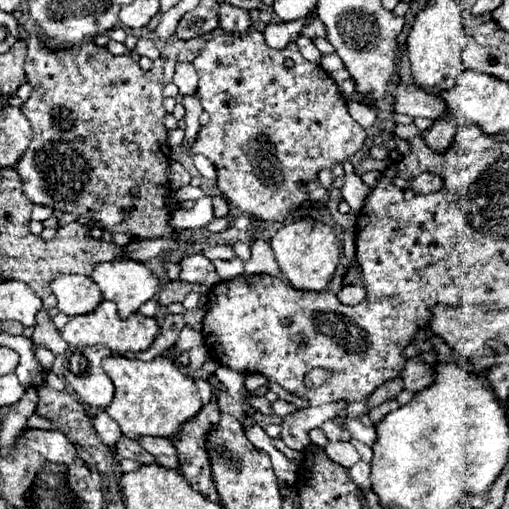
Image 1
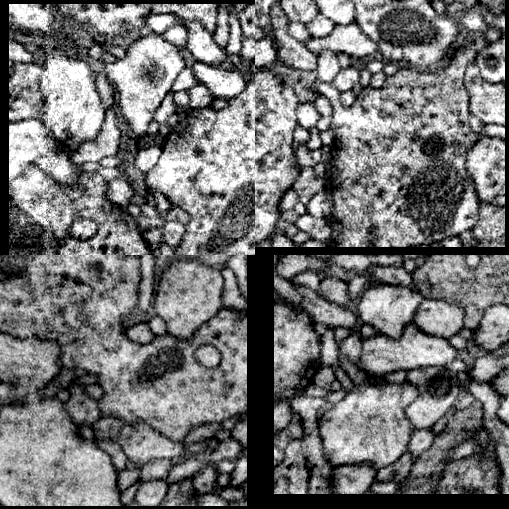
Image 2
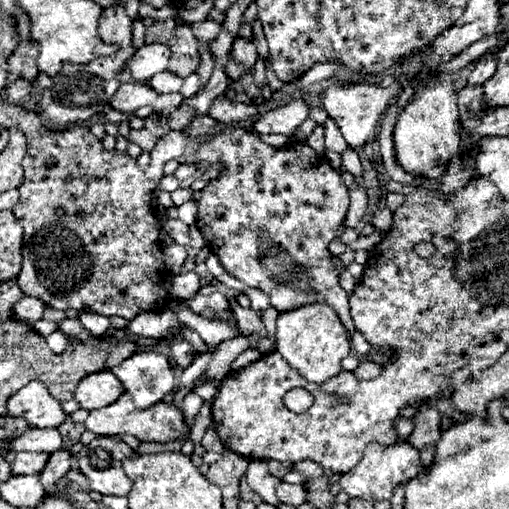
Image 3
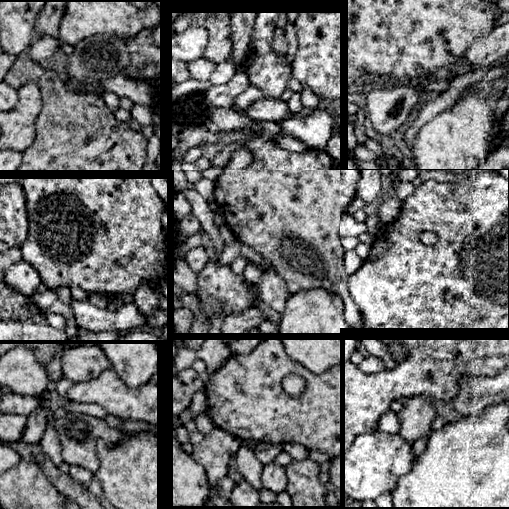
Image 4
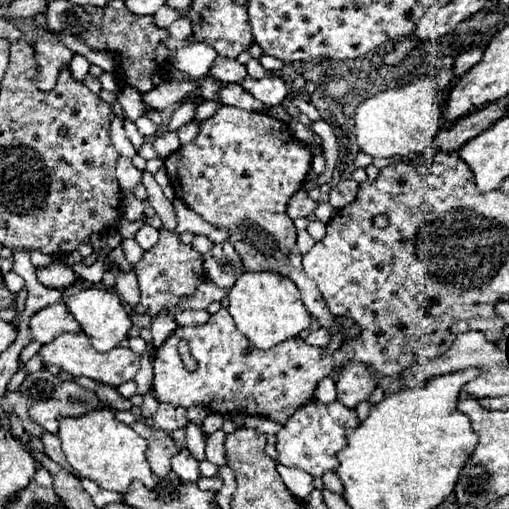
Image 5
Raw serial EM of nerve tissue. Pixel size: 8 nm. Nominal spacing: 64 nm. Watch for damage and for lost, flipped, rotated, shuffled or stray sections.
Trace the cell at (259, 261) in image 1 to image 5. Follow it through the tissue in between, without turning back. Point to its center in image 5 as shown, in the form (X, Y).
(222, 265)

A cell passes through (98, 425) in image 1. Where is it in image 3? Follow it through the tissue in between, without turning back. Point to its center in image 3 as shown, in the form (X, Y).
(116, 505)

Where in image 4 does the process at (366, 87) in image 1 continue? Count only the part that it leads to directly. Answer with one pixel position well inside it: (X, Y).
(387, 109)

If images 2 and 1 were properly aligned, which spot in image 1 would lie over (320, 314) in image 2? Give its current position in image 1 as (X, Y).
(200, 291)

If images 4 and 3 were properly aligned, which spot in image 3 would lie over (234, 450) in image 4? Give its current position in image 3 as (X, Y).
(245, 471)

